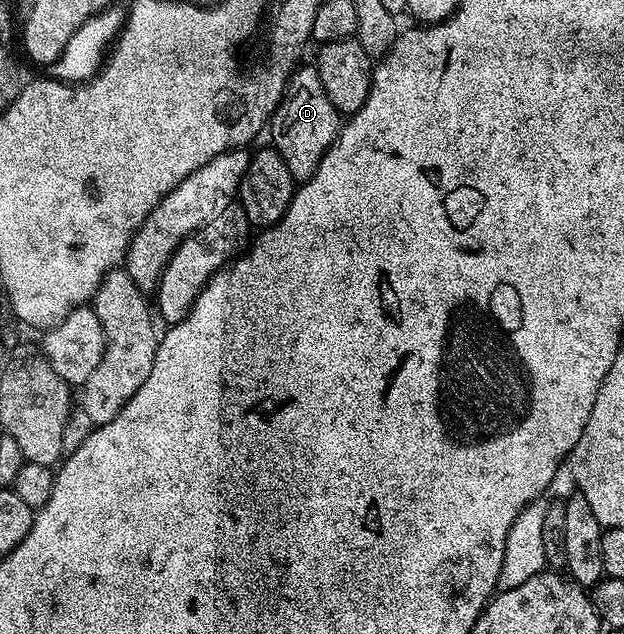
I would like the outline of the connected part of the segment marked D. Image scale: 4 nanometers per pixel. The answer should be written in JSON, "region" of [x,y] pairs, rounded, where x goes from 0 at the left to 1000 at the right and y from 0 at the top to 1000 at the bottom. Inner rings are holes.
{"region":[[[502,101],[487,103],[465,117],[452,162],[429,192],[431,227],[452,246],[455,257],[462,257],[462,270],[478,289],[492,285],[503,274],[526,232],[542,218],[545,202],[543,175],[532,169],[532,156],[526,156],[519,131],[513,131],[508,107]]]}

